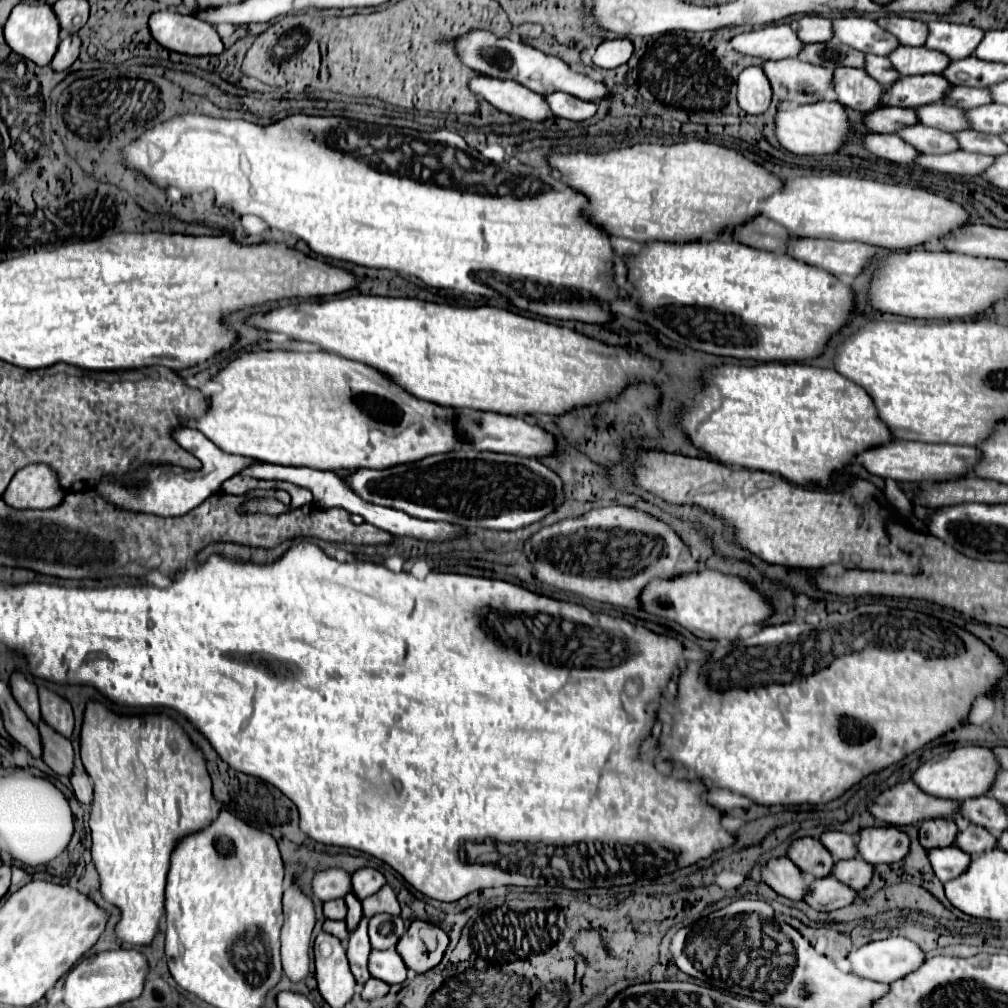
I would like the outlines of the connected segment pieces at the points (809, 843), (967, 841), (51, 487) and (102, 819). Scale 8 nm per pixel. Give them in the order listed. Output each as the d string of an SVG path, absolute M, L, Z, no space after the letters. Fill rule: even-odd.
M798 838L788 848L788 858L804 872L814 878L824 878L832 872L834 860L830 852L816 838Z
M968 824L966 830L958 832L954 846L972 856L972 854L978 854L978 852L994 848L996 846L996 838L992 834L988 834L988 830L984 830L982 826Z
M36 464L20 470L2 498L12 508L52 508L60 504L64 492L56 484L56 474L48 466Z
M88 702L86 712L84 712L84 724L82 724L82 736L80 736L80 756L84 762L84 768L88 776L94 782L94 802L90 810L90 830L92 830L92 860L100 876L100 894L102 898L116 906L120 910L120 920L116 924L116 938L120 942L128 942L134 946L150 946L152 940L156 938L160 930L160 920L164 916L164 886L166 886L166 874L170 868L170 856L178 842L190 834L196 834L212 824L212 814L210 814L210 804L212 804L212 782L206 770L206 762L202 754L192 746L184 730L166 714L144 714L144 716L120 716L110 712L104 704L100 702Z

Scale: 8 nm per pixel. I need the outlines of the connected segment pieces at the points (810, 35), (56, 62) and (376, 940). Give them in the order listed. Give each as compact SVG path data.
M804 14L790 20L790 28L796 32L802 44L826 42L832 38L832 26L828 26L828 18L816 14Z
M68 34L66 38L62 38L56 56L52 58L50 66L54 70L66 70L72 66L72 62L78 58L78 50L80 50L80 38L78 34Z
M374 914L370 918L368 934L370 934L370 944L376 950L388 950L394 948L404 932L404 922L400 916L392 914Z

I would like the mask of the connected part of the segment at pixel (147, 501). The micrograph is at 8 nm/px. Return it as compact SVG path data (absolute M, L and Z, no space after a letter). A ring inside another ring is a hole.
M178 428L172 430L172 438L178 446L182 446L186 452L194 454L200 462L200 470L186 470L180 466L166 466L166 464L154 464L154 462L144 462L136 470L128 472L124 478L114 478L114 476L104 476L96 484L96 494L102 496L108 504L124 508L124 510L138 510L146 514L158 514L158 516L180 516L204 502L208 496L216 494L222 490L222 484L240 470L240 466L248 466L248 462L254 462L252 458L240 458L232 454L224 454L212 444L204 434L198 430L186 430Z

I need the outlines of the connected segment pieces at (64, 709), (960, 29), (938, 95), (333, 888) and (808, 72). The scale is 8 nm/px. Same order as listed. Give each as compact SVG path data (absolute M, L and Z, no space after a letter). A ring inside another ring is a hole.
M40 688L40 708L42 708L42 720L64 738L70 738L74 730L74 714L70 704L60 696L52 694L50 690Z
M932 20L926 26L928 38L924 46L942 52L948 58L966 58L968 54L972 54L972 50L980 44L980 38L984 36L984 30L976 26L952 24L946 20Z
M940 74L924 76L900 76L890 86L884 86L880 102L882 106L916 108L932 102L940 102L950 88L950 82Z
M328 868L328 870L316 872L310 882L310 888L312 888L312 894L322 902L342 898L352 890L350 876L342 868Z
M800 58L764 60L762 70L772 84L774 96L780 100L792 100L792 94L820 92L830 88L832 74L828 70L802 62Z

